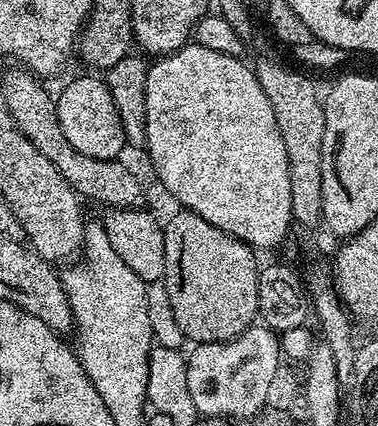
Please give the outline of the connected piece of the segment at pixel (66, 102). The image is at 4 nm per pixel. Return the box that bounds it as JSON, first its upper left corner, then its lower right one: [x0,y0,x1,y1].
[56,77,126,160]

